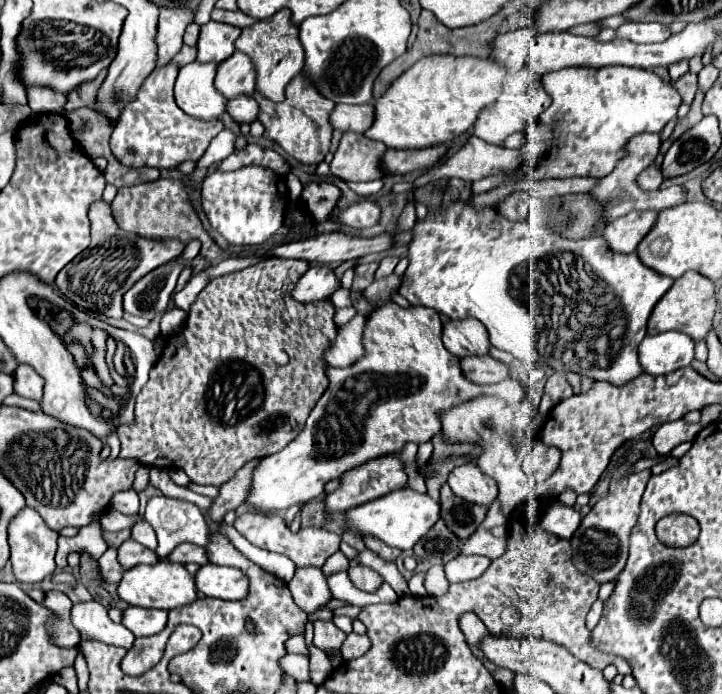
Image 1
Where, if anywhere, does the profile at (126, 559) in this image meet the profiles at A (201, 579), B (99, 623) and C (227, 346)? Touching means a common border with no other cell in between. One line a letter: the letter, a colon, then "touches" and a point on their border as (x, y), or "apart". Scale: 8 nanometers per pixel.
A: apart
B: apart
C: apart

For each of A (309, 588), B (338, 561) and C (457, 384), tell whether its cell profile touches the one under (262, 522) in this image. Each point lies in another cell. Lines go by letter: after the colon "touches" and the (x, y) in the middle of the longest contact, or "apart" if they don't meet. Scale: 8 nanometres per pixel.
A: touches (309, 565)
B: touches (328, 557)
C: touches (264, 512)

